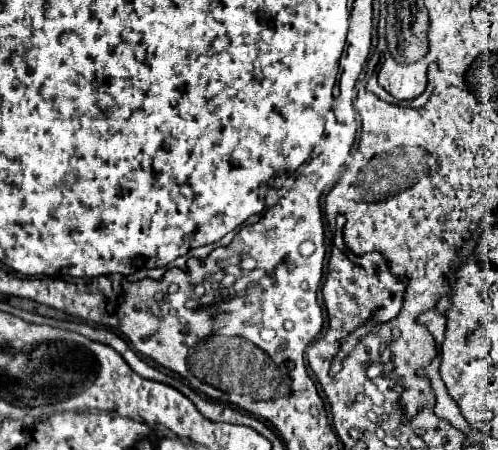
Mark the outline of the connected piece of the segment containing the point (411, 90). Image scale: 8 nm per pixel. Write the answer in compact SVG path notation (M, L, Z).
M377 46L379 52L385 54L385 62L381 64L377 78L379 84L397 100L413 100L425 90L425 72L427 60L417 60L411 64L397 64L385 46Z

